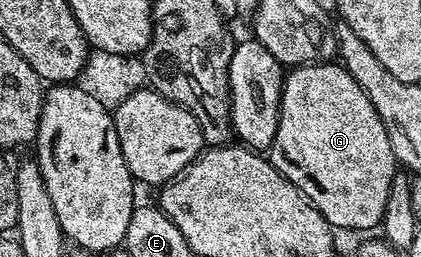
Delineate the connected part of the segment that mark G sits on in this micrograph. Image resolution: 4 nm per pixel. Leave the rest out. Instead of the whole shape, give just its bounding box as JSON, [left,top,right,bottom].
[268,62,396,231]

